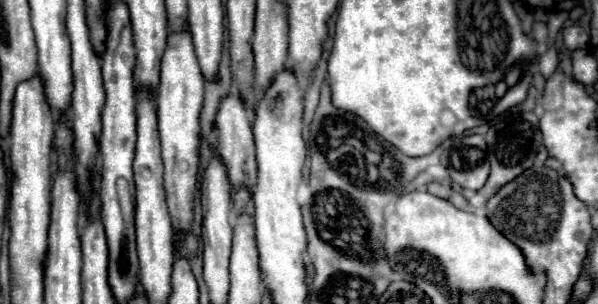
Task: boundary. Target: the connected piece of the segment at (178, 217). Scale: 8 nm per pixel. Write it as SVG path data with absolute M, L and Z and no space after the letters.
M184 27L182 31L168 31L158 85L158 131L162 143L164 187L168 209L174 231L186 231L180 251L186 257L192 257L196 251L196 237L192 235L192 193L198 171L198 145L200 145L198 115L202 109L202 99L204 99L204 77L194 51L192 33L188 27Z

